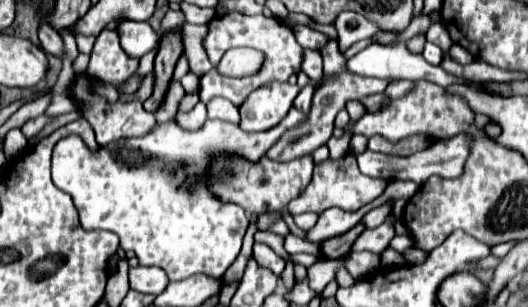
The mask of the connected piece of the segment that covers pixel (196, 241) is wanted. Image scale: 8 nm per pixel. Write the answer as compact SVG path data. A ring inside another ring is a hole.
M290 108L278 126L258 134L216 120L206 120L198 130L184 130L172 118L156 124L146 136L118 140L100 146L96 152L90 152L80 136L70 134L54 146L52 182L58 190L72 196L84 230L110 230L118 234L120 248L134 250L142 266L162 268L170 282L184 280L192 274L220 278L240 254L248 218L238 204L224 204L212 196L200 176L222 154L238 154L248 162L258 162L284 130L298 126L304 118L302 112ZM120 150L134 150L136 158L132 164L140 162L146 168L126 168L128 162L120 160ZM173 167L175 172L168 169Z

